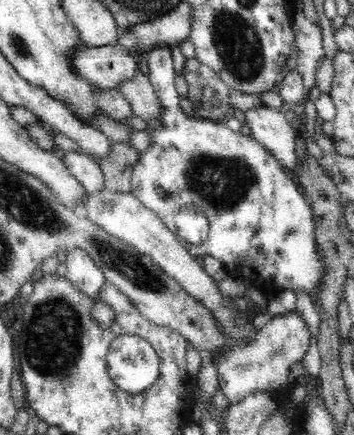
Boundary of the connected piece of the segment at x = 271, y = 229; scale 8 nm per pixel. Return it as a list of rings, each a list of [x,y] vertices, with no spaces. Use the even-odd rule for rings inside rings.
[[[153,47],[149,53],[149,70],[150,84],[159,100],[160,116],[155,116],[159,121],[151,121],[153,145],[140,155],[138,163],[130,171],[131,192],[137,197],[137,201],[147,210],[157,214],[166,229],[175,235],[175,216],[180,207],[191,205],[203,210],[209,220],[208,237],[206,243],[184,244],[191,255],[212,255],[223,263],[231,277],[259,288],[263,294],[269,293],[269,287],[275,287],[289,289],[289,292],[295,294],[304,291],[313,299],[321,287],[325,264],[321,260],[321,252],[315,240],[313,210],[295,181],[294,174],[287,172],[255,138],[243,136],[240,131],[234,132],[222,121],[185,114],[175,88],[177,71],[173,66],[170,49]]]

